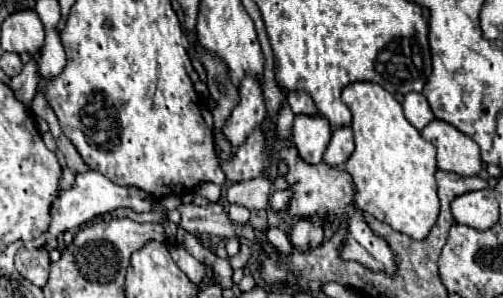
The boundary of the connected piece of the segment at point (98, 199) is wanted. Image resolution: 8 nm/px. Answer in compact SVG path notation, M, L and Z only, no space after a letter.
M88 171L84 175L76 175L76 183L72 189L68 191L60 191L58 199L52 203L52 209L50 209L50 215L52 215L52 223L48 227L48 231L44 235L40 235L38 239L26 242L28 249L37 248L37 245L44 245L50 238L56 238L58 233L64 233L64 231L72 231L72 229L78 229L82 227L84 223L92 221L94 217L98 215L104 215L104 213L112 213L120 207L128 207L136 213L150 213L154 209L154 199L144 193L142 189L138 187L120 187L120 185L114 185L112 181L108 181L104 175L100 175L98 171Z

